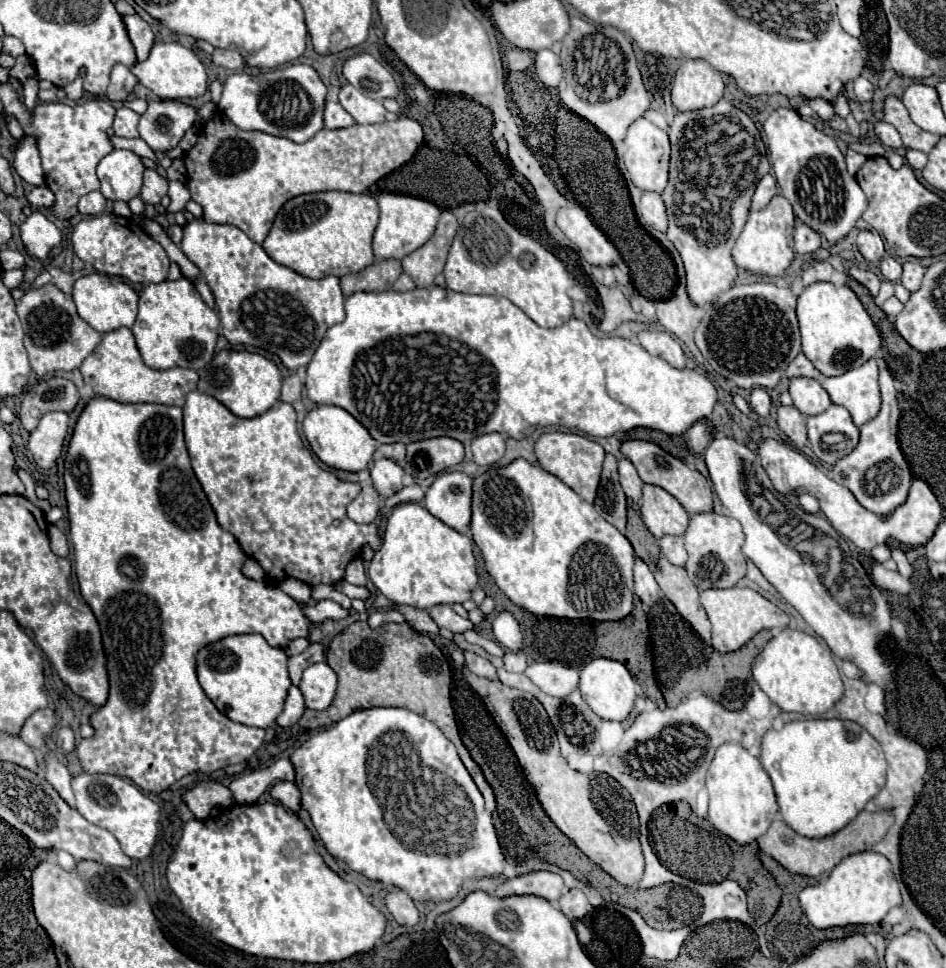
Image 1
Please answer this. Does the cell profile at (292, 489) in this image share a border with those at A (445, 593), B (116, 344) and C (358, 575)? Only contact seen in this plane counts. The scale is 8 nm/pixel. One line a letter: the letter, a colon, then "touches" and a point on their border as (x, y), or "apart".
A: touches (381, 542)
B: touches (186, 396)
C: touches (346, 566)

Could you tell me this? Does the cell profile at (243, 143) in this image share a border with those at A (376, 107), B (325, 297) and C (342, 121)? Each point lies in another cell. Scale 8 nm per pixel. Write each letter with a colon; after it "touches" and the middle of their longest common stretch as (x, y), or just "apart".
A: touches (371, 123)
B: touches (236, 227)
C: touches (339, 127)

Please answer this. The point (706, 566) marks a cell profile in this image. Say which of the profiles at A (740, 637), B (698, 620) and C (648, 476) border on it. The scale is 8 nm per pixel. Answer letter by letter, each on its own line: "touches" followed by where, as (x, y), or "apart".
A: touches (723, 588)
B: touches (691, 579)
C: touches (702, 512)

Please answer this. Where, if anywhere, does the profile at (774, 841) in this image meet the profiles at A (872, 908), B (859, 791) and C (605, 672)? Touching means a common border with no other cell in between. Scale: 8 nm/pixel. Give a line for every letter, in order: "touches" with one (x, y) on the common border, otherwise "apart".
A: touches (840, 861)
B: touches (821, 837)
C: apart

